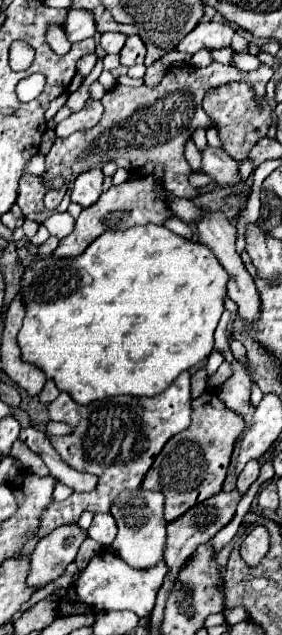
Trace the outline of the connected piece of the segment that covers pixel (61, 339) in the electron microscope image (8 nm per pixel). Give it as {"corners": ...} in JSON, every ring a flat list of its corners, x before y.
{"corners":[[145,224,145,226,129,228,125,232,105,232,99,238,95,238,83,254,79,254,75,258,45,256,45,258,37,260,31,268,25,268,25,272,21,274,21,282,19,282,19,292,21,292,23,302,25,302,25,318,23,318,23,326,17,334,17,342,19,342,19,348,21,348,21,358,25,358,25,362,29,362,33,366,39,366,39,370,45,374,47,380,53,380,55,386,61,392,71,394,71,398,81,406,87,406,89,402,101,400,105,396,107,398,121,396,121,394,157,396,181,372,189,370,191,366,195,366,197,362,205,360,211,354,211,350,213,350,213,332,215,332,215,328,219,324,219,318,225,310,223,308,223,298,227,296,227,280,229,280,229,274,223,270,219,260,213,256,213,252,205,244,185,240,185,238,173,234,165,226]]}

